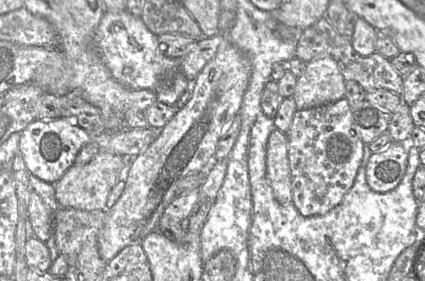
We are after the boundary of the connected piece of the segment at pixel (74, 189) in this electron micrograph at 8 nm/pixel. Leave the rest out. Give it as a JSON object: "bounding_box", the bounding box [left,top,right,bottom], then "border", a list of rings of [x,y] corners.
{"bounding_box":[54,150,127,211],"border":[[[101,150],[86,164],[74,164],[54,186],[55,196],[62,208],[93,211],[105,208],[107,197],[120,179],[127,160],[122,155]]]}

